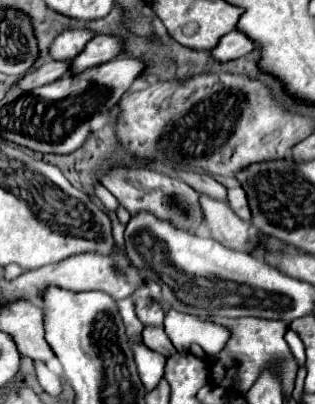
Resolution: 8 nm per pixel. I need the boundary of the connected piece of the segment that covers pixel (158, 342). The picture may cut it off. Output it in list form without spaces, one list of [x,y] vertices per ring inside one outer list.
[[[145,326],[145,330],[143,330],[143,342],[145,342],[145,346],[153,348],[153,352],[163,354],[165,358],[171,358],[173,354],[177,354],[177,350],[173,348],[173,344],[167,338],[167,334],[163,332],[163,328]]]

